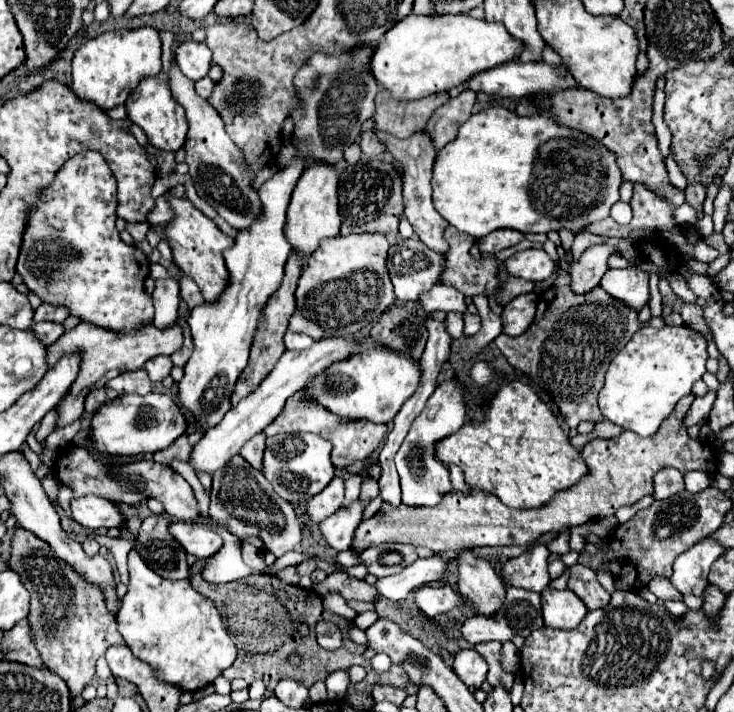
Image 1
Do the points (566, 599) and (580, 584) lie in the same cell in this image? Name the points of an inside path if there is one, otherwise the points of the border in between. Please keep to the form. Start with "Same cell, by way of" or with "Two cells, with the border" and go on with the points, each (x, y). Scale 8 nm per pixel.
Two cells, with the border (568, 588), (580, 598), (589, 611)

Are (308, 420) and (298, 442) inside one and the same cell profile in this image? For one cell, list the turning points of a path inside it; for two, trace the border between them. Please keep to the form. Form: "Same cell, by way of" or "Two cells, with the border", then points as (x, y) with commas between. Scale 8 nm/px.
Two cells, with the border (267, 437), (294, 432), (317, 434), (332, 443), (331, 461), (335, 469)

